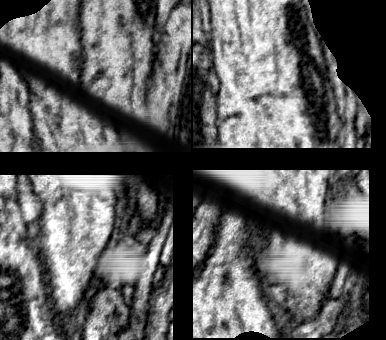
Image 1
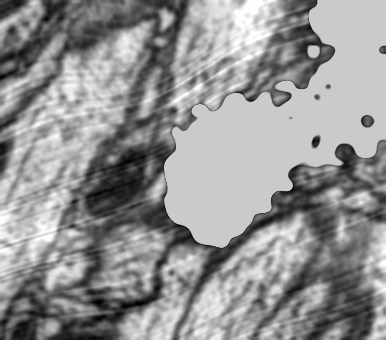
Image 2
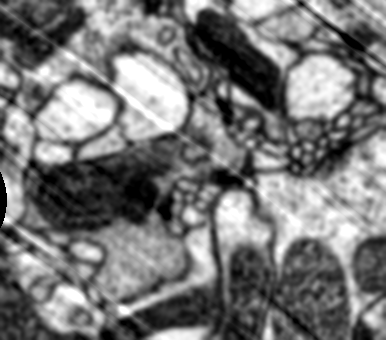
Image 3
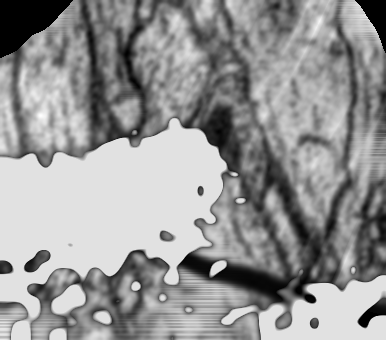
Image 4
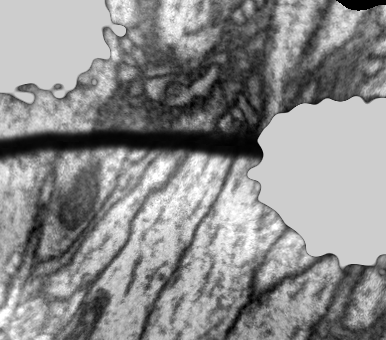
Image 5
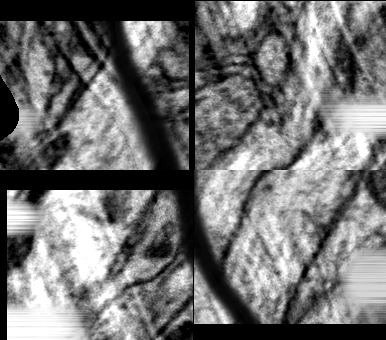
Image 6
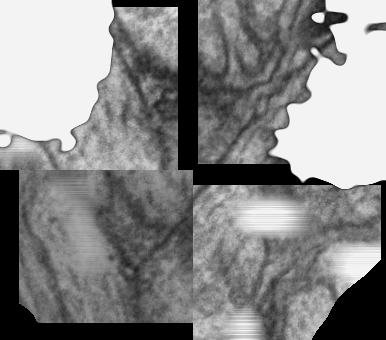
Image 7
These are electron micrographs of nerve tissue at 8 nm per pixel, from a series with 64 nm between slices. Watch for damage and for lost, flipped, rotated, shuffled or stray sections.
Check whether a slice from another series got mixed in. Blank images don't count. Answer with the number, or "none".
3

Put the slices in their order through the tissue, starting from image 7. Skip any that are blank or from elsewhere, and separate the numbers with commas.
7, 4, 2, 1, 5, 6

